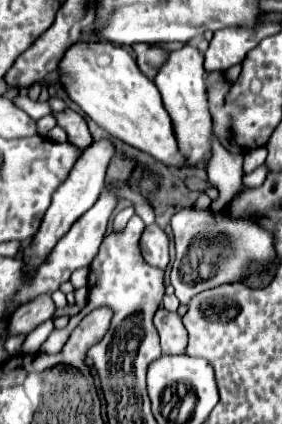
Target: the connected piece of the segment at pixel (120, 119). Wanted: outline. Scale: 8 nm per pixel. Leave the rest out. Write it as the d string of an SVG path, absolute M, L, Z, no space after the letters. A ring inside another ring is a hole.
M77 41L59 61L59 85L65 89L71 101L75 101L83 113L87 113L109 135L127 145L149 153L165 165L183 167L183 157L177 149L171 119L161 103L161 95L137 67L135 59L113 43L101 41Z

